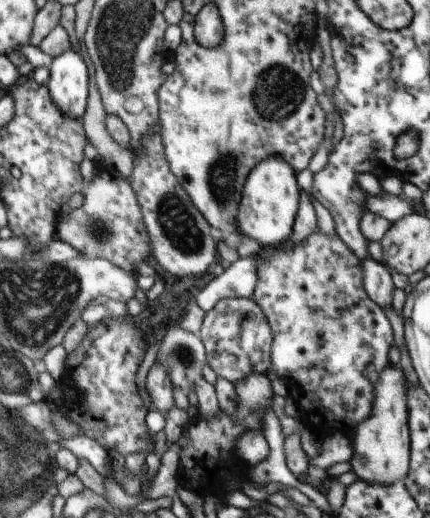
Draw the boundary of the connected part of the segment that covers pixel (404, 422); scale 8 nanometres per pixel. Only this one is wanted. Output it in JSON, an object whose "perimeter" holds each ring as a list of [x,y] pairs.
{"perimeter":[[[392,363],[382,370],[374,386],[370,415],[354,427],[352,471],[368,483],[393,485],[403,482],[409,474],[411,439],[407,408],[407,384],[401,368]]]}

